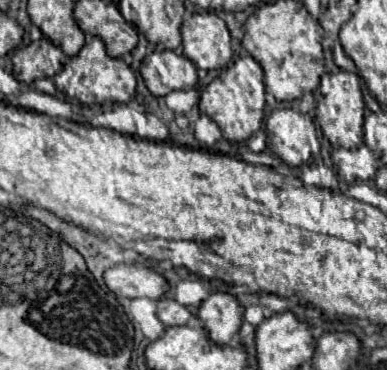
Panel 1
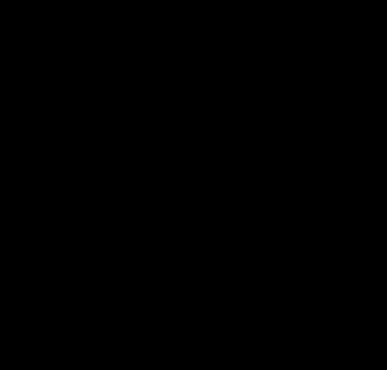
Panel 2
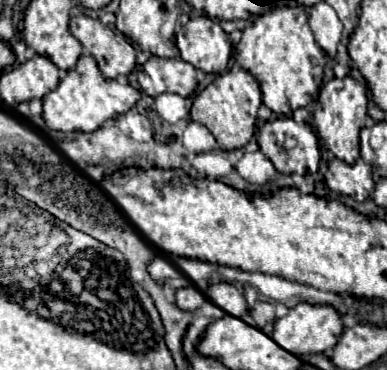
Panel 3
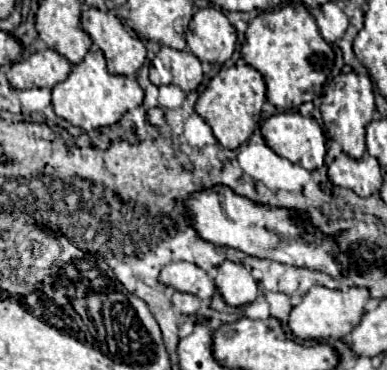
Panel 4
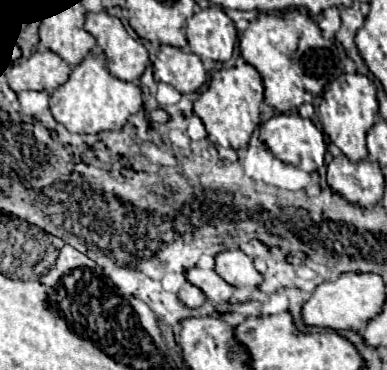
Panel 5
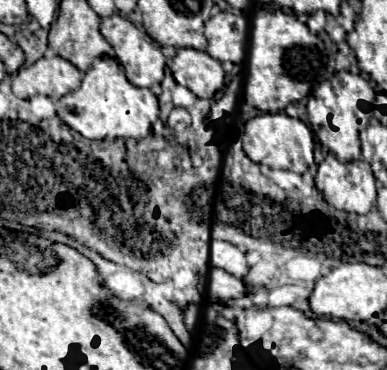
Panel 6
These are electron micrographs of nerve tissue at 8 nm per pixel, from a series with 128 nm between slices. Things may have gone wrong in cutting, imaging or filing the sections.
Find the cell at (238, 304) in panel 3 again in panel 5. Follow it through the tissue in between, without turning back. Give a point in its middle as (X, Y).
(233, 265)

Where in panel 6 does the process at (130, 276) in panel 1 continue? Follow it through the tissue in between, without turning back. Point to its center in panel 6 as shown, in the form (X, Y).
(218, 285)

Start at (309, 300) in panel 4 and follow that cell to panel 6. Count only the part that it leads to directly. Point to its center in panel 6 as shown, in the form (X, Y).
(354, 292)

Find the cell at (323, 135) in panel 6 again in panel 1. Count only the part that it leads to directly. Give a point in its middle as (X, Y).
(340, 109)

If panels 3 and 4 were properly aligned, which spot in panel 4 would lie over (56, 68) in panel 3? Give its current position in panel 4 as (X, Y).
(65, 57)

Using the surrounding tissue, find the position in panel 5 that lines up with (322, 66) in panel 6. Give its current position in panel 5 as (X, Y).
(334, 69)

